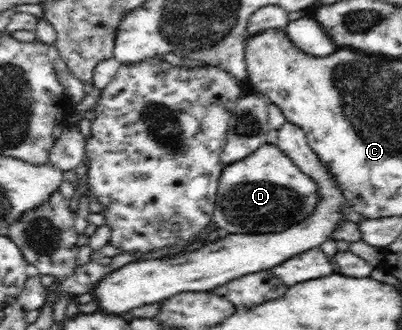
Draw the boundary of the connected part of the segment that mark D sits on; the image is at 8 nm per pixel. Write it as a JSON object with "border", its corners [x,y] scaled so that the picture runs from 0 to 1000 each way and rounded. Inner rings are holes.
{"border":[[[659,436],[602,485],[565,494],[542,545],[542,576],[530,642],[532,700],[552,691],[567,709],[667,709],[759,667],[786,618],[799,609],[781,545],[764,536],[736,506],[716,470],[689,439]]]}

